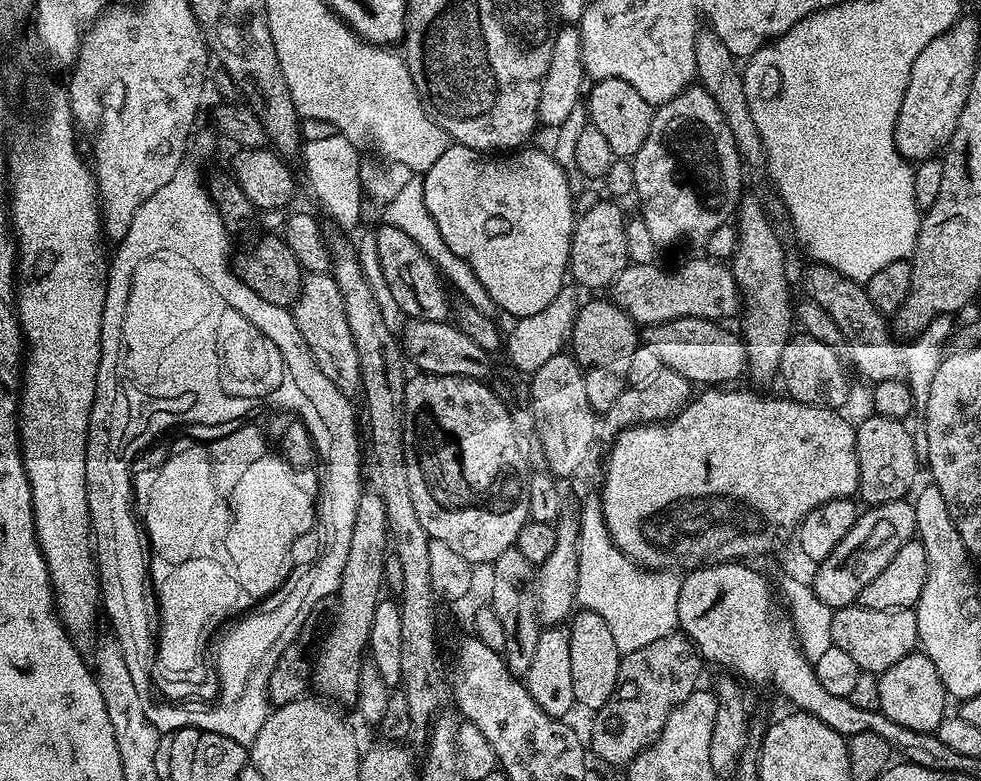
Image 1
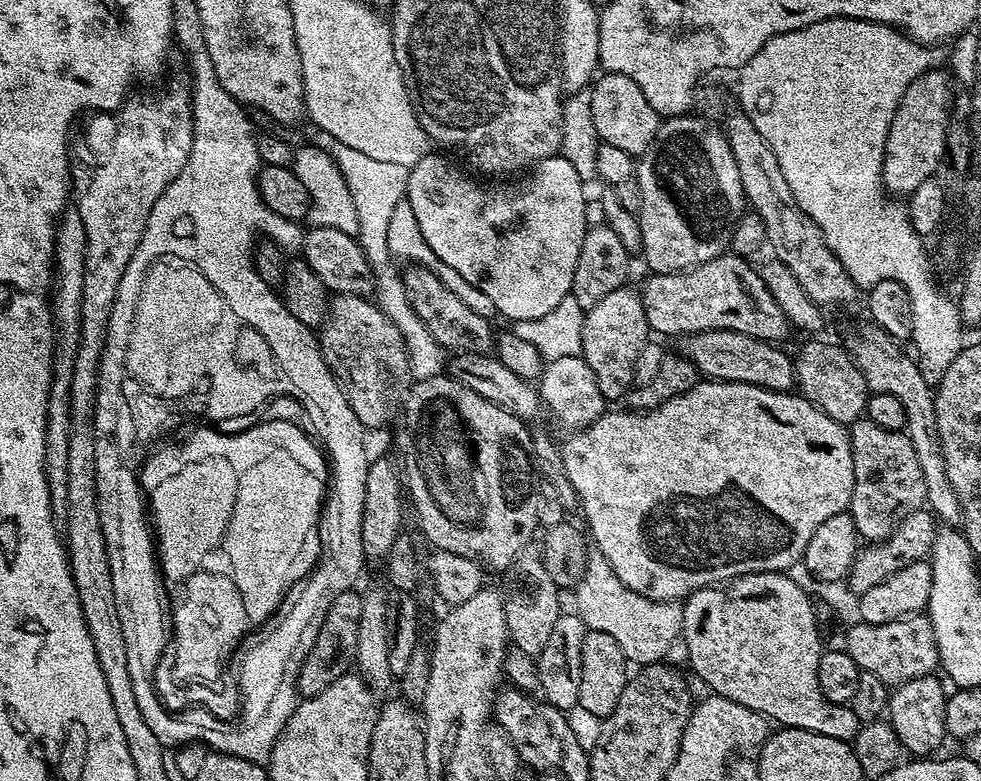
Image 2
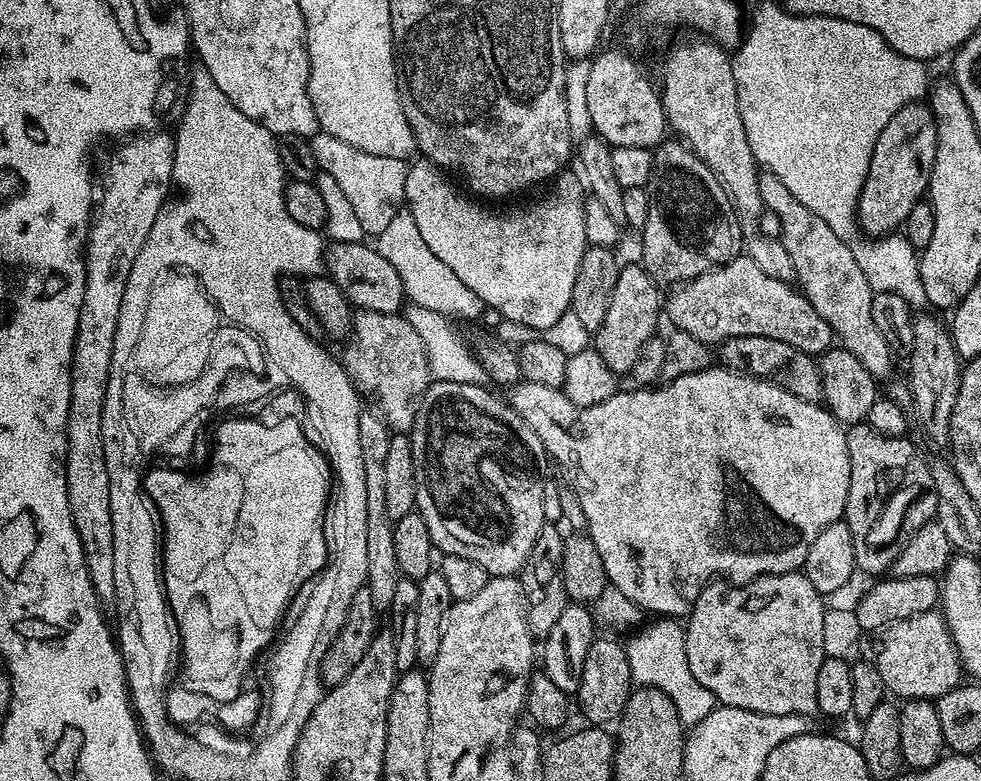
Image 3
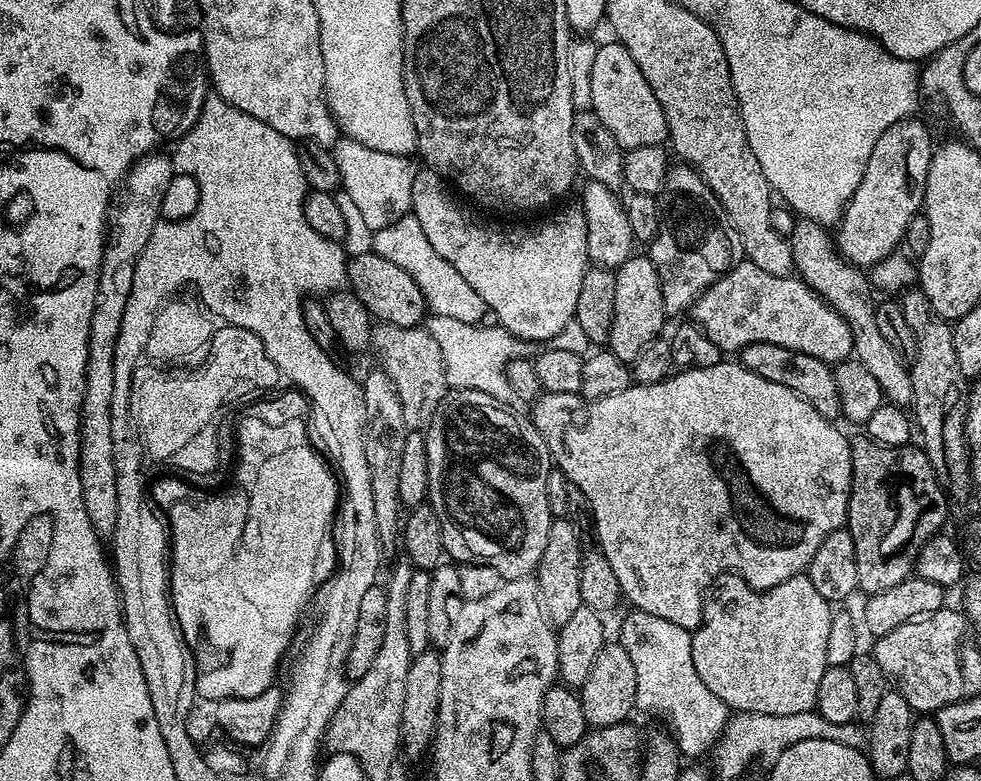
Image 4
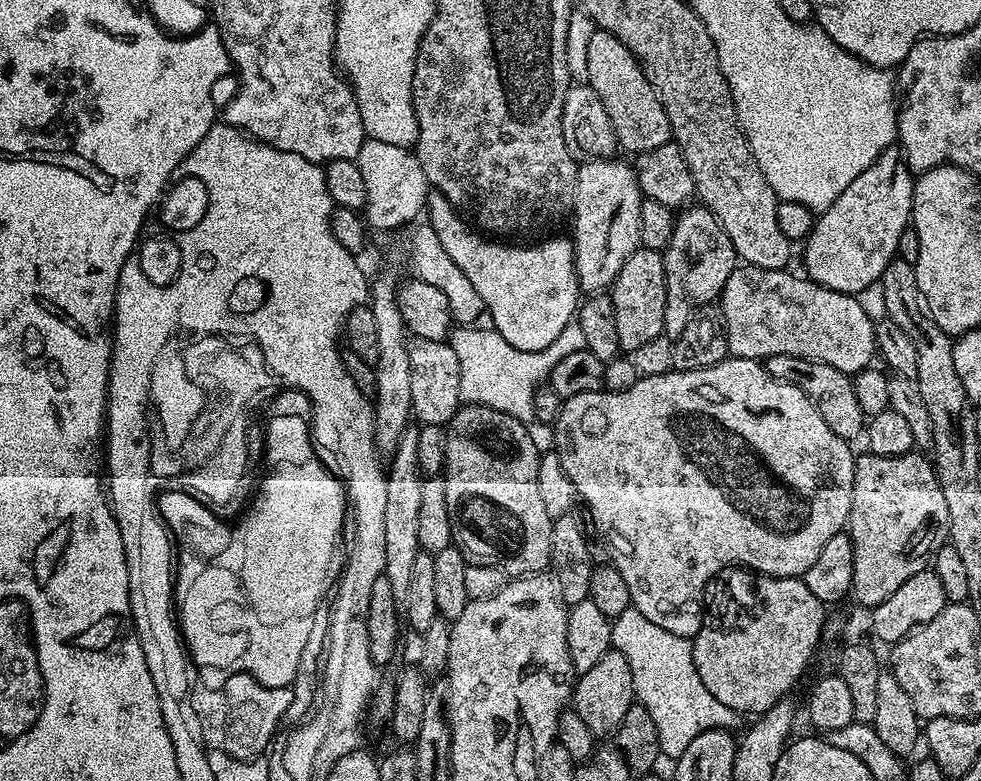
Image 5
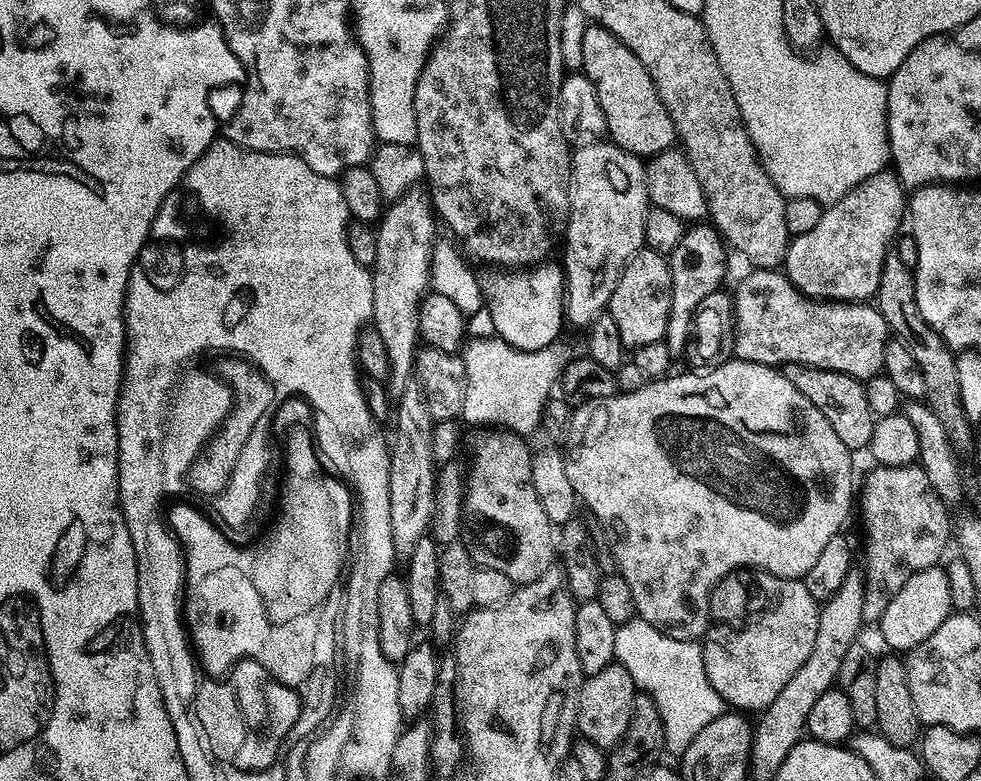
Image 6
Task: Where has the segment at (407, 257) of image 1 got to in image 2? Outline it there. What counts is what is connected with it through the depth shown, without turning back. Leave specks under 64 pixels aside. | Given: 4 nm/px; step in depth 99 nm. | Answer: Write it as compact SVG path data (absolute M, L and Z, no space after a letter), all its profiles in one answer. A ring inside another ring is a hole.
M411 265L403 271L402 275L404 277L404 285L406 286L407 298L410 300L411 306L414 307L414 312L426 323L426 328L430 330L432 338L442 348L456 354L466 352L487 355L493 351L496 334L495 331L492 332L491 321L485 316L476 314L466 302L462 301L462 298L459 298L452 290L447 288L429 268Z

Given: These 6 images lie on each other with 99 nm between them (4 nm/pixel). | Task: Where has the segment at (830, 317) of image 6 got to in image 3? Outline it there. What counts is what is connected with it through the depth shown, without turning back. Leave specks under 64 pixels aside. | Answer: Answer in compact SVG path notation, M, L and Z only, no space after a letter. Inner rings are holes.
M741 254L729 264L711 268L706 274L679 285L672 297L666 300L666 320L677 332L694 334L703 344L719 346L730 338L746 338L746 334L762 334L762 338L778 338L778 342L787 342L790 346L798 346L806 354L819 357L833 347L834 335L822 314L810 306L810 302L800 291L799 287L782 282L778 278L770 278L764 273L758 262L748 259Z

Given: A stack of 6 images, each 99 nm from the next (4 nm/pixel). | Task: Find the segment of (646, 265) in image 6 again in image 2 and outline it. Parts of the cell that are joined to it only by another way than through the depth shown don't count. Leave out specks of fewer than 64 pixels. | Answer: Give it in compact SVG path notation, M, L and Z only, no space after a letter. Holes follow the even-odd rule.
M625 286L606 294L598 306L587 309L582 322L582 350L586 366L594 370L594 382L602 390L605 401L623 401L634 387L634 362L642 354L642 346L650 343L650 329L644 297L631 286Z

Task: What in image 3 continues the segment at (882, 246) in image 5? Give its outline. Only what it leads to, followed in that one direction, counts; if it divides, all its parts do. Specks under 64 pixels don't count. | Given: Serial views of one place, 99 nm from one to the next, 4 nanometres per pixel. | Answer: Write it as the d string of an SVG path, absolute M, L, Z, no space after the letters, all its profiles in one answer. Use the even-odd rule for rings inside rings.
M927 103L902 106L902 110L886 122L882 134L878 134L878 142L874 142L870 170L856 207L859 227L869 237L883 238L895 233L905 223L910 210L925 199L935 153L936 121Z

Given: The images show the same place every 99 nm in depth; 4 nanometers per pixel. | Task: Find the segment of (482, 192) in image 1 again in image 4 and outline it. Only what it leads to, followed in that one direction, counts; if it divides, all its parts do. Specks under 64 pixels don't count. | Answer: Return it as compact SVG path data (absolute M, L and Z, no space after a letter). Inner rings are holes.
M424 166L417 171L412 191L411 215L418 218L430 246L466 278L466 283L482 298L485 309L497 316L498 324L521 342L544 340L551 342L575 317L582 278L590 267L586 222L583 211L564 212L557 220L536 224L533 228L495 228L492 224L479 224L460 209L461 201L450 191L431 168Z

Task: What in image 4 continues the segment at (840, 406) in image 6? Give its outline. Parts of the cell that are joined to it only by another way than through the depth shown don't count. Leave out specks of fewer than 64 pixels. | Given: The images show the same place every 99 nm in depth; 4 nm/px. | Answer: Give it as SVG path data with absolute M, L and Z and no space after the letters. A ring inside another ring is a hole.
M754 342L746 346L742 349L742 363L746 370L758 374L758 378L766 378L766 382L778 382L778 386L794 390L794 394L810 402L810 406L814 406L814 410L818 410L822 418L833 422L841 419L840 395L834 382L833 365L818 358L810 358L810 354L790 350L786 346L774 346L774 342Z

